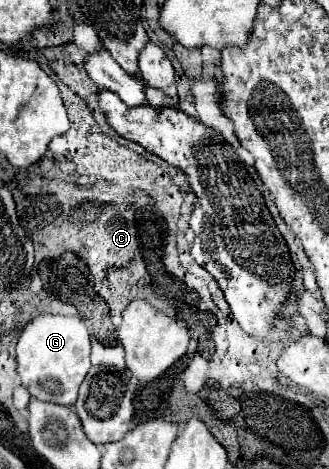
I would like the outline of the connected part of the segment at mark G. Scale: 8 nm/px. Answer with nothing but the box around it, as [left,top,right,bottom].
[17,314,91,406]

